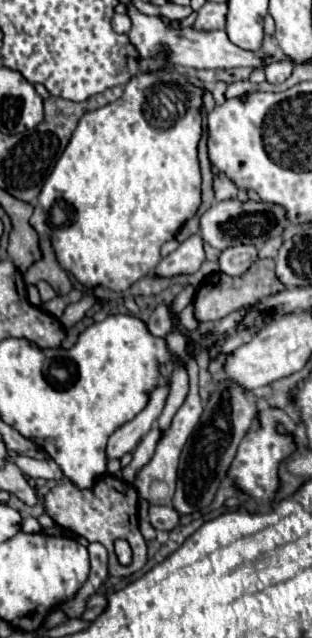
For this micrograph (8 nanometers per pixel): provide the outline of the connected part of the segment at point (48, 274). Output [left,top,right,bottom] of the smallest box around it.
[25,238,73,294]

